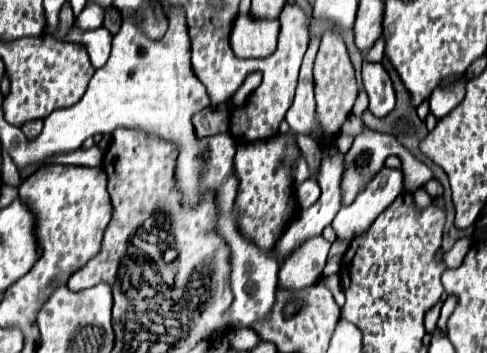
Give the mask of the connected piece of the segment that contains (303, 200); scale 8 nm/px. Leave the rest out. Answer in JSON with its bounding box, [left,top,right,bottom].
[296,179,320,209]

